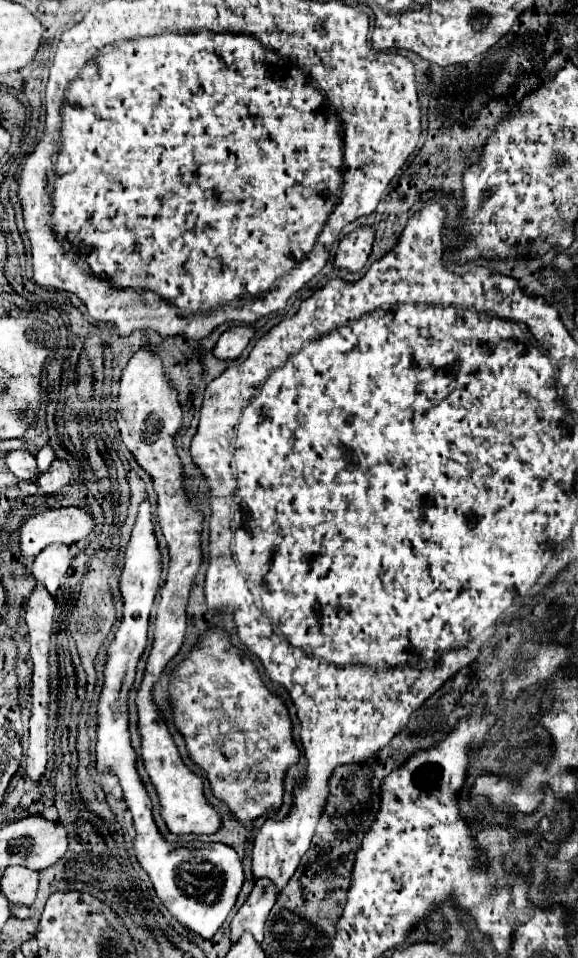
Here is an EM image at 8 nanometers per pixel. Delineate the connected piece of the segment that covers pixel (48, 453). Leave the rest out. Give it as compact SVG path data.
M46 444L44 448L40 448L40 452L36 454L36 462L38 462L38 476L44 474L50 468L50 462L54 460L54 452L50 448L50 444Z

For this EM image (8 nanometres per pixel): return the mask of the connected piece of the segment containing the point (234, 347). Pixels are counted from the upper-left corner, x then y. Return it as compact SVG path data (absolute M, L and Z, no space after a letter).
M234 326L234 328L226 330L214 346L214 356L218 360L236 360L236 358L240 358L240 354L248 346L252 334L254 334L254 330L248 328L248 326Z

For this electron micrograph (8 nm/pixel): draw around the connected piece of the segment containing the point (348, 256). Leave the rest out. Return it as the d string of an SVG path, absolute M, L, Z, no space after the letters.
M362 226L352 234L344 236L334 256L334 268L352 274L358 272L370 256L372 242L374 242L374 230L368 226Z

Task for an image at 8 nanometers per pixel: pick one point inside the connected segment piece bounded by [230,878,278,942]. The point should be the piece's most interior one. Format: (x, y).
(250, 918)

